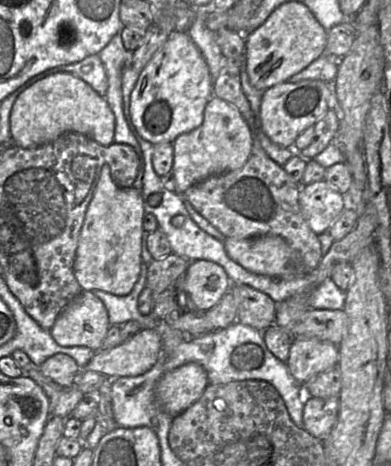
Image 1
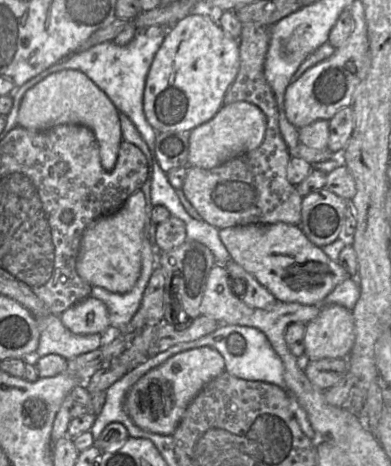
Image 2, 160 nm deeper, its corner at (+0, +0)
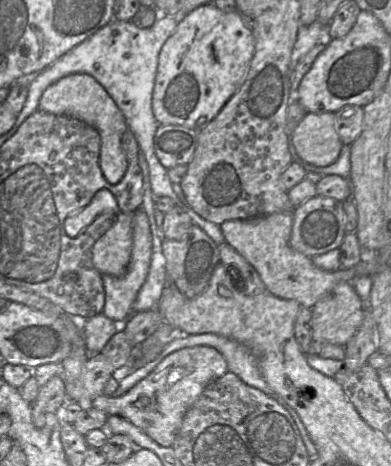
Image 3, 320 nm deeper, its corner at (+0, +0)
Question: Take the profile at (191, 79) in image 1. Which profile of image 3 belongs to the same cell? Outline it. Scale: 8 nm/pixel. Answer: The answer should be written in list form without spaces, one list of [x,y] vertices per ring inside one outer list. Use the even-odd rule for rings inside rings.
[[[209,3],[180,16],[176,29],[159,53],[152,93],[152,111],[159,125],[180,125],[198,131],[206,126],[243,83],[254,51],[253,32],[238,11],[227,13]]]

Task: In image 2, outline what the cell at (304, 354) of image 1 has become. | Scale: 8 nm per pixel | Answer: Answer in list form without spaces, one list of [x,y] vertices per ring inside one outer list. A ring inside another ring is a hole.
[[[338,304],[321,306],[318,316],[306,324],[304,359],[346,359],[354,341],[352,312]]]

